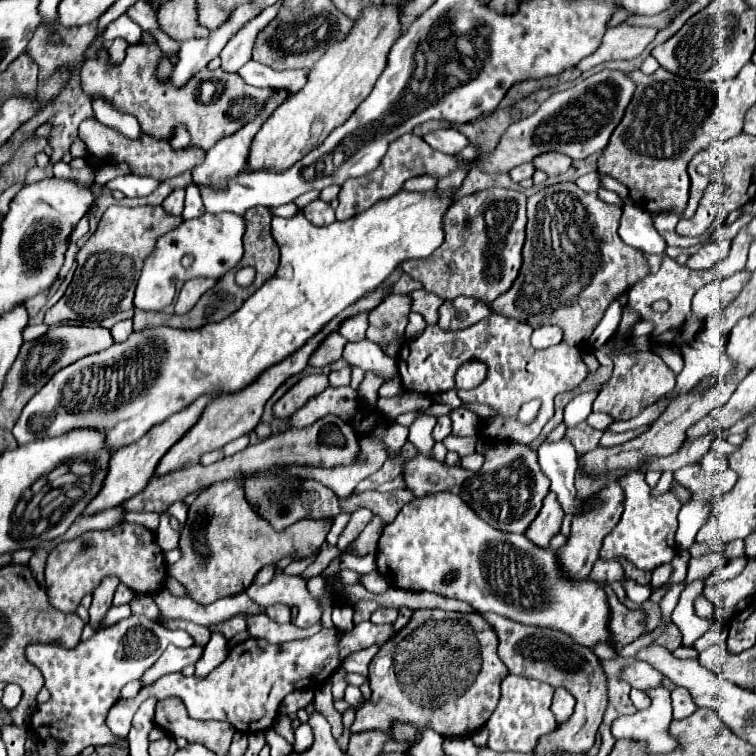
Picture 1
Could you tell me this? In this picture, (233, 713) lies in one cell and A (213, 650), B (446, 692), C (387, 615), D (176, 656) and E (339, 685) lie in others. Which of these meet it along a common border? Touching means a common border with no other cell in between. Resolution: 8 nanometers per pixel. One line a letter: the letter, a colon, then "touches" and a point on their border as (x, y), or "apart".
A: touches (215, 668)
B: touches (388, 639)
C: touches (380, 623)
D: touches (160, 677)
E: touches (332, 675)

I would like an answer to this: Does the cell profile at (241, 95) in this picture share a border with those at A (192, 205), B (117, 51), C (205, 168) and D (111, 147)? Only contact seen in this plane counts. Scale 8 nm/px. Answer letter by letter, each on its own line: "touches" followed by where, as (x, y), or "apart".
A: apart
B: touches (122, 59)
C: touches (243, 124)
D: touches (154, 137)

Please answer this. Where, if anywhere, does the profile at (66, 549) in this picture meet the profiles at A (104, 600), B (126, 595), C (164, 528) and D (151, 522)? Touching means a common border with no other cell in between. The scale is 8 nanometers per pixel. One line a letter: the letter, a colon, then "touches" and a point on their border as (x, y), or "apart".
A: touches (103, 578)
B: touches (129, 587)
C: touches (158, 544)
D: touches (137, 524)

